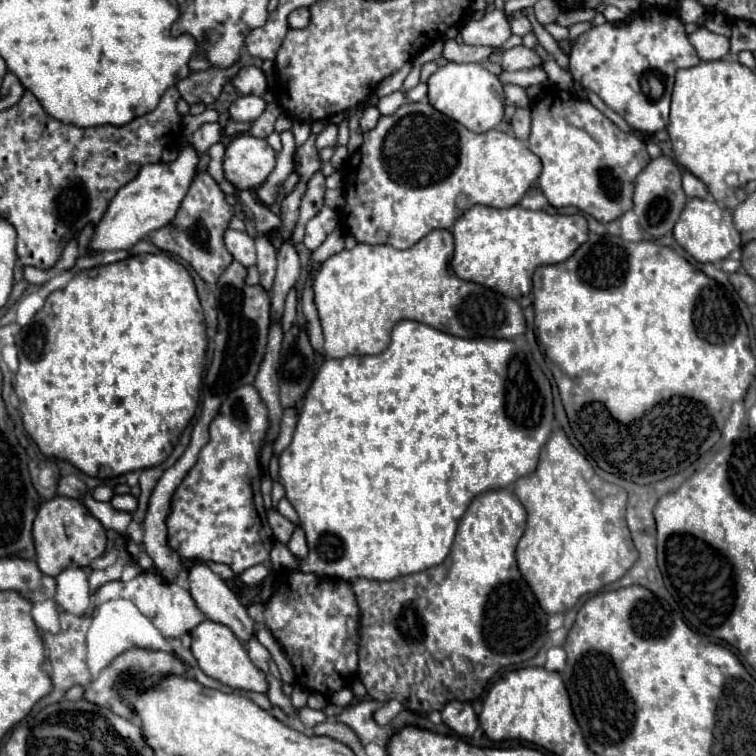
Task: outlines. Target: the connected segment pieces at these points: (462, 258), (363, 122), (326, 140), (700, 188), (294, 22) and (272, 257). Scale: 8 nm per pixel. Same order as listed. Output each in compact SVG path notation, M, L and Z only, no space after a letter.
M474 205L456 219L452 235L454 257L450 265L454 275L480 283L504 297L520 299L530 293L530 279L536 267L562 263L580 243L588 241L588 223L582 215L550 215L520 205L508 209Z
M368 107L360 119L360 129L363 132L370 131L376 127L380 113L376 107Z
M328 125L320 135L318 135L318 141L316 141L316 147L322 149L322 147L336 147L338 143L338 127L336 125Z
M686 171L684 177L682 177L682 181L684 181L684 191L686 191L688 197L698 197L698 199L706 199L708 197L706 185L700 179L696 179L692 173Z
M300 7L300 9L292 11L290 17L288 17L288 23L290 23L292 29L302 29L302 27L306 27L306 25L310 23L310 11L308 11L306 7Z
M270 235L256 237L256 249L258 249L258 263L256 269L260 273L260 285L270 291L276 275L276 249L272 247Z

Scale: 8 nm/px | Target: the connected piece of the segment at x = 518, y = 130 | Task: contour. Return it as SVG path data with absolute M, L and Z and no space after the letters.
M518 107L512 117L512 129L518 139L528 139L530 135L530 123L532 123L532 109L530 107Z

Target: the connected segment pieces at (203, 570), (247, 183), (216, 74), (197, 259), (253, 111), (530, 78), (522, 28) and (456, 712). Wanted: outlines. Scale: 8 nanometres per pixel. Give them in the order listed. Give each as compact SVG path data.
M194 561L190 567L188 567L188 583L190 583L190 595L192 599L196 601L198 609L210 619L210 621L216 621L216 623L222 623L226 627L232 629L232 633L244 641L248 639L248 635L254 635L254 621L250 619L246 607L240 603L240 599L230 591L230 587L226 585L226 581L222 581L206 563L202 561Z
M248 133L236 135L226 147L224 173L226 179L238 189L256 189L272 173L276 165L276 151L266 139Z
M238 59L234 65L220 69L220 67L212 67L206 71L198 71L198 73L190 73L186 79L182 79L176 87L180 97L188 103L188 105L196 105L196 103L204 103L210 105L220 97L222 85L232 79L246 63L242 59Z
M200 171L192 179L192 185L186 197L182 199L176 217L166 227L154 231L150 235L150 241L158 249L188 261L194 267L194 271L204 279L204 283L214 285L220 273L232 263L232 255L224 247L224 229L228 227L232 217L234 217L234 209L226 203L224 193L216 185L216 181L208 175L208 171Z
M240 95L228 109L230 119L234 121L254 121L262 111L264 111L266 103L264 99L256 97L256 95Z
M536 67L536 69L522 69L522 71L514 71L514 73L504 71L500 75L500 81L502 83L514 83L514 85L520 85L520 87L528 87L528 85L540 85L540 83L548 81L548 75L540 67Z
M516 17L514 21L512 21L512 33L514 35L526 35L526 33L530 33L532 31L532 25L530 25L530 21L528 21L528 17Z
M452 701L452 703L448 703L448 705L440 711L440 715L442 715L442 721L444 721L452 731L456 731L456 733L462 735L462 737L470 737L470 735L476 731L476 727L478 727L478 717L476 717L476 713L472 711L470 703Z

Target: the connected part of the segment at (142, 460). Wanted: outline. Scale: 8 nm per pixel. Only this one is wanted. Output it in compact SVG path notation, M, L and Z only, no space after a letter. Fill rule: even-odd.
M150 253L150 255L128 257L126 261L102 265L98 269L96 277L86 277L86 273L76 273L64 289L54 291L46 297L44 307L34 315L32 323L26 325L16 337L20 367L16 373L14 391L16 391L16 397L20 399L20 413L22 413L24 429L36 441L36 445L40 447L40 451L46 457L70 461L74 467L78 467L80 471L84 471L90 477L110 479L110 477L116 477L116 475L122 475L128 471L156 467L172 453L174 445L178 443L178 437L182 435L190 423L190 419L196 413L201 399L202 374L207 345L204 313L200 307L200 299L196 295L194 281L192 281L190 273L184 269L184 265L176 263L168 255L164 255L164 253L152 255ZM52 319L56 319L56 335L52 335Z

